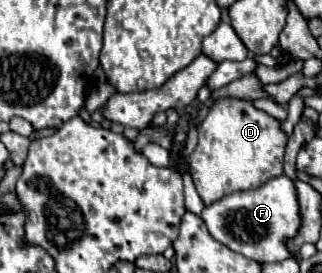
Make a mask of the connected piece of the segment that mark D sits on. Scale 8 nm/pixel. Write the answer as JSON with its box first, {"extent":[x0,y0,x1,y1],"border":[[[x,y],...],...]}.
{"extent":[190,99,288,205],"border":[[[218,99],[200,123],[198,145],[190,155],[190,175],[204,205],[212,205],[230,193],[258,189],[270,177],[282,175],[288,139],[280,121],[256,109],[250,101]]]}

